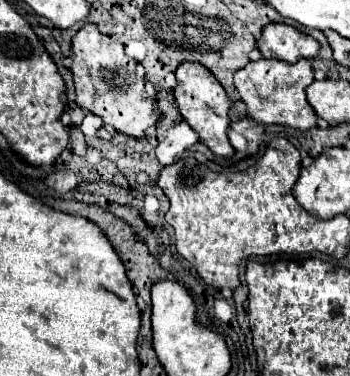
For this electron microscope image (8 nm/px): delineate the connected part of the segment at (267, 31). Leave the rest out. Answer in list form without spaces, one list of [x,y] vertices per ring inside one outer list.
[[[268,24],[256,40],[256,48],[264,58],[278,58],[294,64],[298,58],[314,58],[320,44],[290,24]]]

